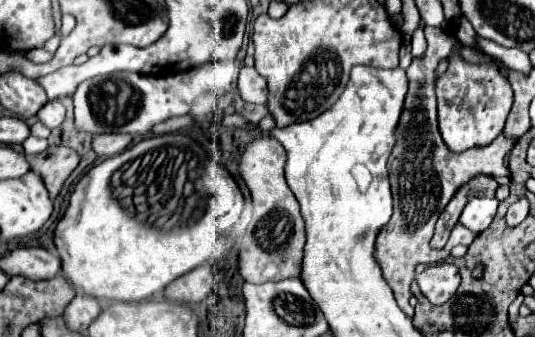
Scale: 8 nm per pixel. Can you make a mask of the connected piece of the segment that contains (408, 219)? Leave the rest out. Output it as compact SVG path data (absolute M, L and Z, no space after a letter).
M425 26L425 38L427 38L427 50L425 50L425 56L423 58L413 58L411 66L407 68L407 78L409 78L409 92L405 96L405 104L403 104L403 112L401 112L401 122L397 124L397 130L395 130L395 146L391 150L391 156L389 156L389 162L387 162L387 168L389 168L389 184L391 184L391 194L393 194L393 216L391 220L381 228L379 236L377 236L377 242L375 242L375 258L377 258L377 264L381 266L381 272L383 272L383 278L385 282L391 286L393 294L395 294L395 300L399 304L399 308L409 316L413 318L413 308L409 306L409 282L413 280L411 278L411 270L415 270L417 264L439 264L443 262L445 258L449 258L449 252L453 246L469 246L473 242L473 238L477 236L473 230L469 230L467 226L461 226L457 224L457 228L451 232L451 238L447 242L447 246L443 250L435 250L429 246L429 240L433 236L433 226L439 218L439 212L447 206L447 202L451 200L451 194L453 194L453 178L457 178L457 166L467 166L467 176L473 178L477 174L489 174L489 176L509 176L509 170L505 168L503 164L503 158L509 154L509 150L517 144L517 138L511 138L507 136L505 132L501 132L493 144L489 146L479 146L479 148L473 148L473 150L465 150L463 154L453 154L441 134L439 134L439 126L437 126L437 100L435 100L435 82L437 82L437 64L441 60L449 60L451 54L459 54L461 58L465 58L465 62L473 62L473 64L487 64L487 66L495 66L497 70L501 70L501 66L491 58L487 56L485 52L477 50L477 48L471 48L467 44L463 44L459 38L455 38L453 34L447 34L439 28L433 28L433 26Z

